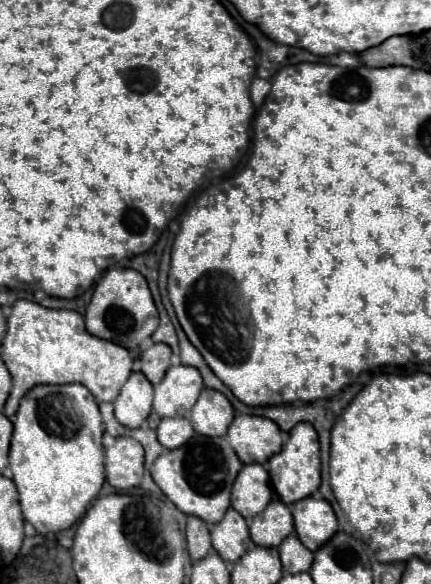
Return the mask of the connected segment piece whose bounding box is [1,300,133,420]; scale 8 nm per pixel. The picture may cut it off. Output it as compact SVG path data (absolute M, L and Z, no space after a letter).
M17 300L7 318L1 360L13 378L13 388L3 414L13 420L19 400L37 384L83 384L99 402L113 402L133 372L133 358L125 346L91 336L75 310L51 310L29 300Z

